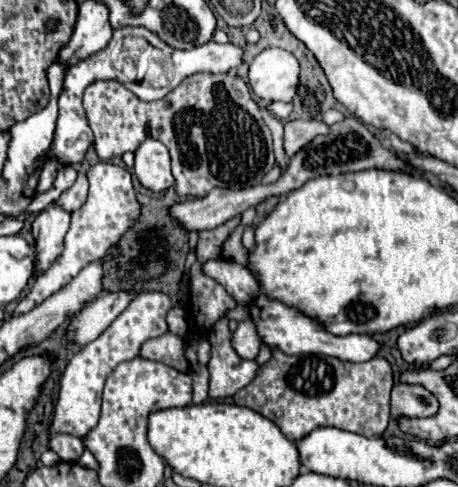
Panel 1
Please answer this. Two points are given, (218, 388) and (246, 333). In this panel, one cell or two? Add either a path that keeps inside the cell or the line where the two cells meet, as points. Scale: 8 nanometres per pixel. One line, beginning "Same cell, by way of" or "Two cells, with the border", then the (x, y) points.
Two cells, with the border (232, 331), (232, 345), (233, 348), (235, 348), (235, 350), (237, 351), (237, 354), (241, 356), (241, 358), (244, 358), (245, 360), (255, 360)

